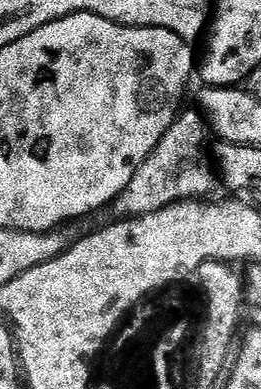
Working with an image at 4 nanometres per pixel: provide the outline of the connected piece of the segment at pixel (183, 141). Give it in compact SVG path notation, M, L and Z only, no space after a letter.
M182 110L177 119L167 129L159 145L146 157L143 165L131 177L131 185L123 189L118 199L113 200L111 211L117 217L132 217L155 213L172 203L186 201L205 201L219 187L219 175L214 164L205 156L205 142L211 139L211 131L207 120L200 110Z

